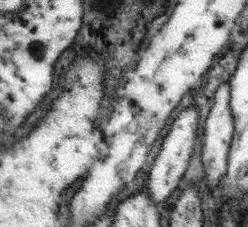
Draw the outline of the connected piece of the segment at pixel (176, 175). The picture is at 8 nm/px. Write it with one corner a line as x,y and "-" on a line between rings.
190,106
181,111
174,122
167,135
163,137
163,143
156,159
153,161
153,167
149,171
147,182
144,186
147,188
147,196
149,200
156,206
165,203
165,200
173,194
177,188
177,184
181,182
187,166
190,164
191,155
193,154
193,146
198,136
198,120
199,108

